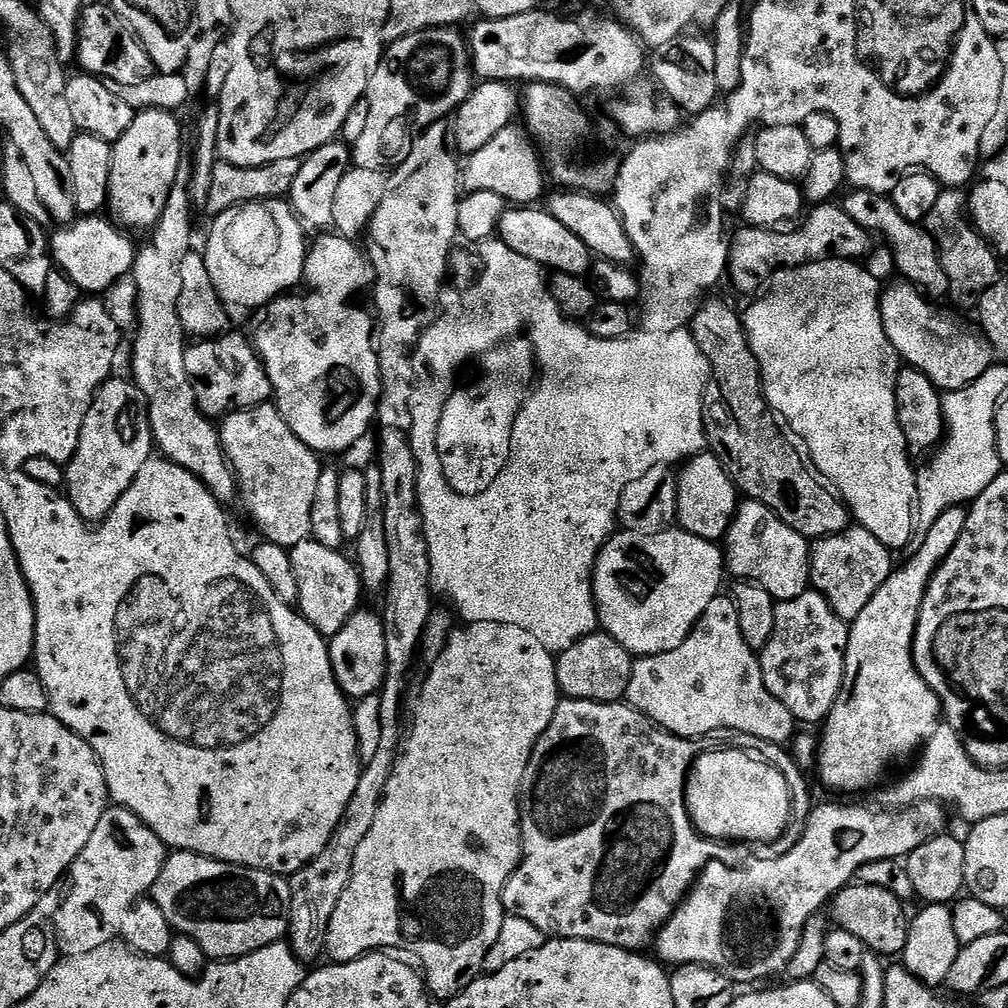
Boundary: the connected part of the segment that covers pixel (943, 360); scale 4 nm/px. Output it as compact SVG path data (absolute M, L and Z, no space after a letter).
M896 283L887 285L881 291L880 313L883 332L901 361L926 374L942 392L964 389L991 367L991 361L984 360L984 344L977 333L972 334L954 315L936 310L930 304L932 302L912 284Z

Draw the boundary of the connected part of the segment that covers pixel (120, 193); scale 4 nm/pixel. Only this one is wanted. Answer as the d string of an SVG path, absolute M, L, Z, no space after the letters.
M157 108L137 111L130 122L130 130L112 144L112 169L108 187L107 211L121 229L155 229L182 171L180 155L184 144L180 141L180 124L171 112Z

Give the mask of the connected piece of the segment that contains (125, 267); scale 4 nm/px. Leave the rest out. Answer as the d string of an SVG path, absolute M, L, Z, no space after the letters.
M103 215L85 216L77 218L67 226L57 227L56 233L51 233L50 245L51 256L55 267L66 273L70 278L70 282L74 282L74 286L80 288L84 294L104 294L107 288L112 288L119 282L123 276L127 277L134 265L136 265L137 245L132 245L132 240L127 231L121 230L111 219L105 218Z

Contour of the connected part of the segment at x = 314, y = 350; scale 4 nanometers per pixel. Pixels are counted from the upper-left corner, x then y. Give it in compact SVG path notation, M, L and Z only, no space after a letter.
M307 290L301 291L300 296L297 294L285 294L279 299L274 300L271 304L263 309L264 321L256 328L254 343L256 352L260 355L260 360L264 364L266 374L272 383L274 393L274 403L282 418L286 418L286 426L306 442L306 446L317 454L324 452L344 452L347 448L352 448L368 432L368 427L373 427L376 420L376 405L380 402L380 354L377 345L374 343L374 320L370 318L360 308L355 308L355 303L348 303L332 300L332 297L311 296Z

